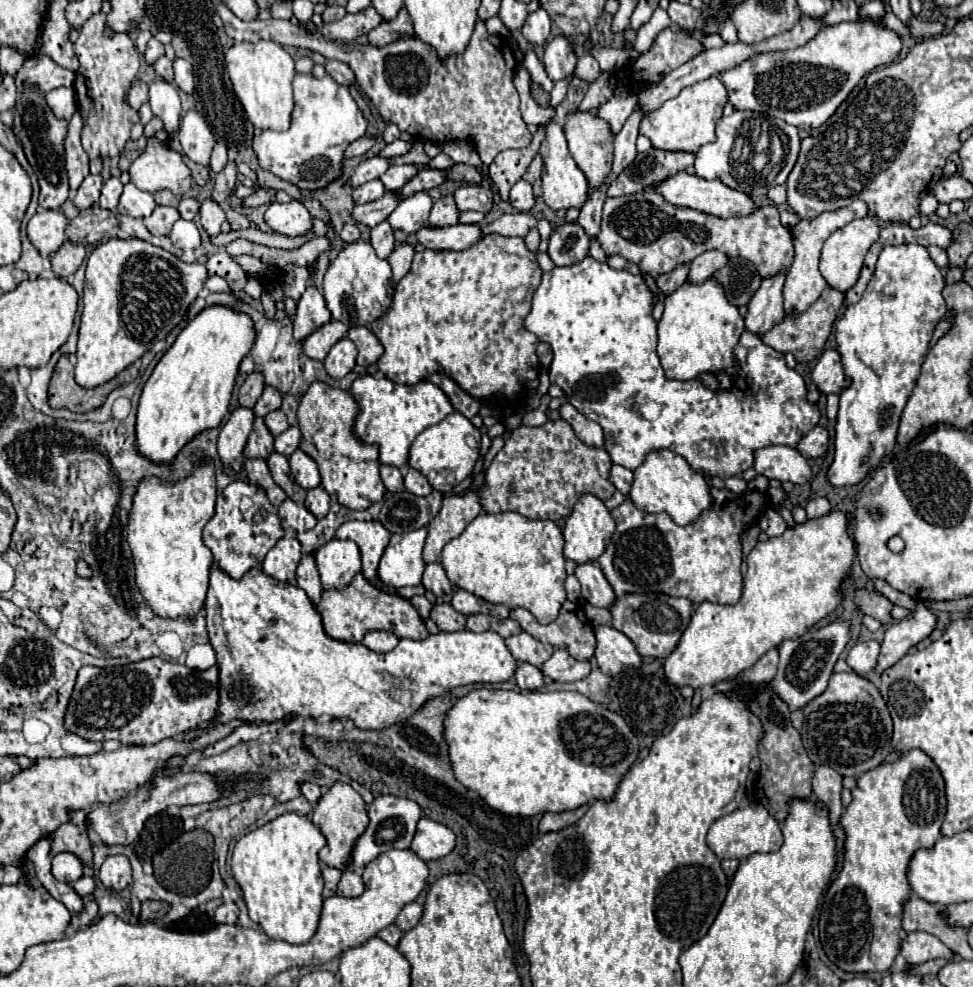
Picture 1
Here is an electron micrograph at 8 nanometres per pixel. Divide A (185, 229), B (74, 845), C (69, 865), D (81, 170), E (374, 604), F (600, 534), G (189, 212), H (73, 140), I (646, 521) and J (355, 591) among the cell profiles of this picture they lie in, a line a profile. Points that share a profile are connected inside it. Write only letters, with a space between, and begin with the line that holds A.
A
B
C
D H
E J
F
G
I

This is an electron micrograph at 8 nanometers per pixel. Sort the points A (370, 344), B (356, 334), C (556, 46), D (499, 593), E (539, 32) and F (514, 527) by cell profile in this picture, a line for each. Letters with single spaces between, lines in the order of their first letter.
A B
C
D F
E

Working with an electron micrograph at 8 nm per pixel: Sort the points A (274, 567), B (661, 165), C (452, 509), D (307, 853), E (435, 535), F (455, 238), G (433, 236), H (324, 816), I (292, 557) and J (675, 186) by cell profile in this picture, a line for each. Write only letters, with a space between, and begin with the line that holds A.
A I
B
C E
D
F G
H
J

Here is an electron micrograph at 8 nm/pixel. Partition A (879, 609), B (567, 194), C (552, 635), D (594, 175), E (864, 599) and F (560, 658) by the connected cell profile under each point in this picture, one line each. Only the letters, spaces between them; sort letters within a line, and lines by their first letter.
A E
B
C
D
F

